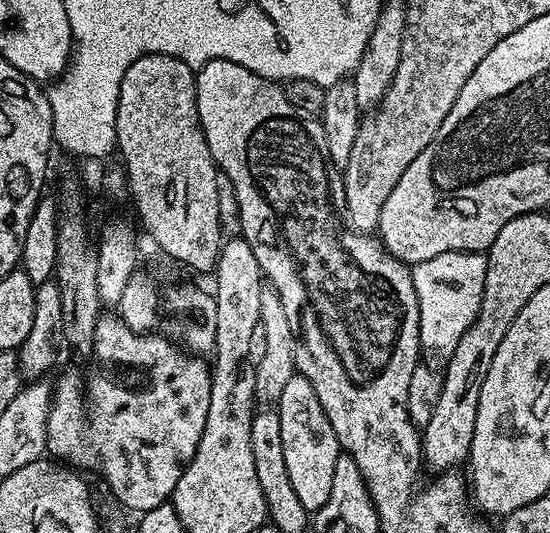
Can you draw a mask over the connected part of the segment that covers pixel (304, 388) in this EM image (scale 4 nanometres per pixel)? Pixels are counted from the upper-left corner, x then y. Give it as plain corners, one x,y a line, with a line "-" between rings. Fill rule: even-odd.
295,375
290,383
283,388
282,398
278,401
278,411
282,422
282,451
286,457
286,471
290,473
290,483
298,493
302,506
310,514
315,514
322,506
326,506
326,498
330,498
330,489
334,479
334,465
342,454
338,438
334,434
334,426
330,426
330,418
326,418
326,410
322,410
322,402
318,402
318,394
314,386
305,376

